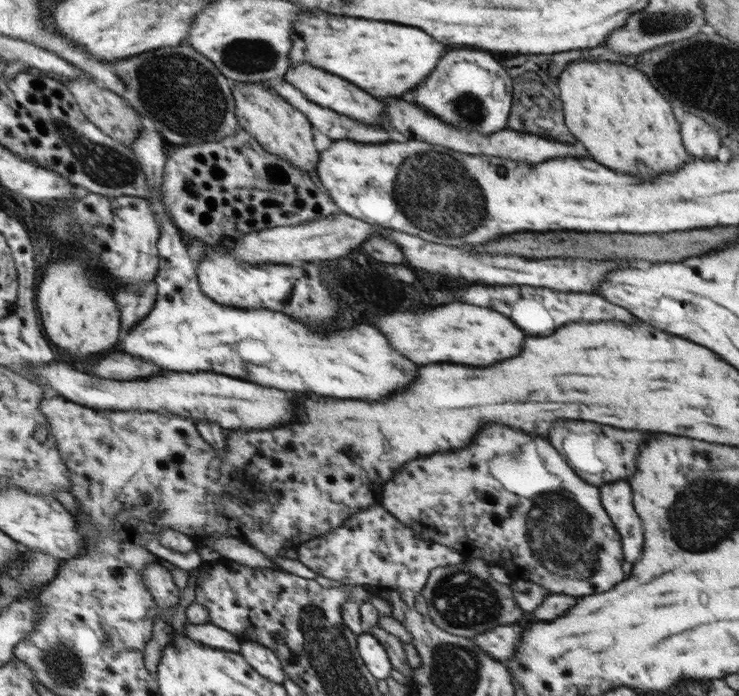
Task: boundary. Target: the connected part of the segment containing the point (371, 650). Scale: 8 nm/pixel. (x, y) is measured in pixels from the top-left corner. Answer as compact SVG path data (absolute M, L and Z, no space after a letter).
M363 632L357 636L357 647L359 656L362 657L362 661L365 662L371 675L377 680L387 679L392 667L386 649L379 644L379 640L375 640L375 636Z

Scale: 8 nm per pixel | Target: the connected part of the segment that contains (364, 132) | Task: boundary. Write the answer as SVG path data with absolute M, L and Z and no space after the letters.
M284 80L282 83L270 83L270 81L267 81L267 84L271 84L271 87L279 95L285 97L294 107L297 106L301 112L305 112L307 118L323 134L327 134L333 140L355 140L355 142L363 142L363 144L389 142L389 136L387 136L387 132L383 128L365 126L365 124L359 124L359 122L347 118L345 114L339 114L339 112L329 110L329 108L323 108L323 106L307 100L307 96L303 96L303 92L297 86L293 86L291 82Z

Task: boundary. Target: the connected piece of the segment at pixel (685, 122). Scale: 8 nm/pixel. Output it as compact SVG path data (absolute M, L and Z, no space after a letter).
M685 112L681 118L681 128L683 128L683 144L687 144L687 152L691 152L691 156L715 158L721 140L713 126Z

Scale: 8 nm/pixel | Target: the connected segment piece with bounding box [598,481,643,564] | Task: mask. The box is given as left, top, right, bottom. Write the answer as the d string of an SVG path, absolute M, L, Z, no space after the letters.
M613 481L602 483L598 490L601 506L621 536L623 558L633 564L641 556L643 532L633 508L631 487L628 481Z

